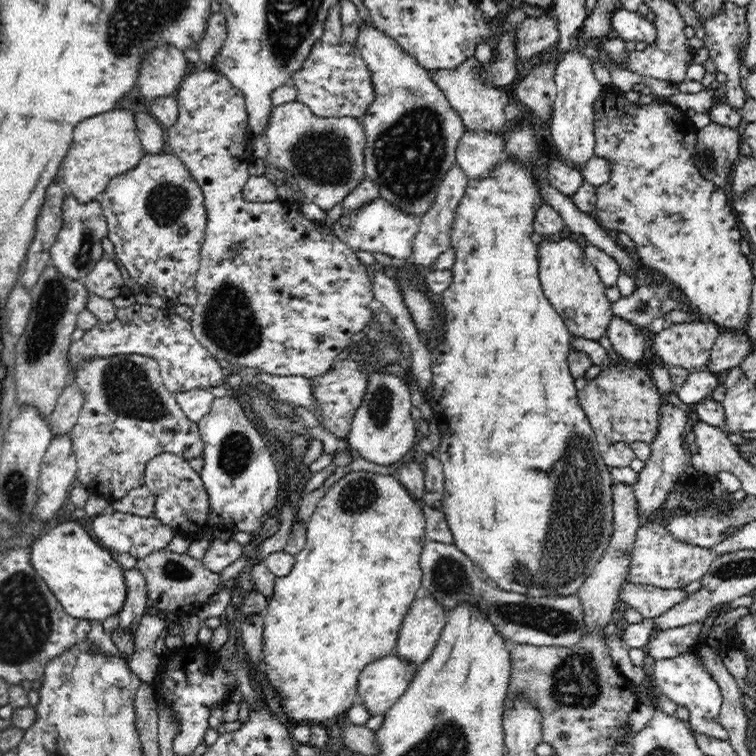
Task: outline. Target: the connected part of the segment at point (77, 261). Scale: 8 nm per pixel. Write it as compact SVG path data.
M69 193L62 206L62 228L50 249L52 264L64 277L82 281L92 272L95 264L103 259L102 240L108 236L107 220L102 205L96 200L80 203L76 196Z

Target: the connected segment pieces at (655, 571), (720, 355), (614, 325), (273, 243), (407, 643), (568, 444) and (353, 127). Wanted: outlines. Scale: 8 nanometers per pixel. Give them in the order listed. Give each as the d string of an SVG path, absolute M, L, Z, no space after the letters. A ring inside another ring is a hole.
M661 513L648 520L642 520L637 530L635 545L631 552L631 563L627 582L652 585L662 589L682 589L686 584L702 578L708 572L710 564L718 556L710 549L697 547L692 543L682 543L666 529L666 520Z
M720 331L713 344L710 360L708 360L705 370L716 376L718 374L726 375L726 372L740 366L744 358L751 353L750 339L747 331Z
M614 317L608 325L606 336L614 352L624 360L634 364L641 362L646 348L646 338L638 327Z
M200 67L195 72L186 75L174 94L179 106L177 121L166 131L167 151L177 157L189 174L200 185L204 195L204 206L206 210L205 239L200 249L199 270L195 283L197 303L192 307L193 314L190 321L191 331L202 346L209 350L211 355L218 360L226 360L231 367L258 368L268 374L278 376L303 376L306 378L319 377L326 373L336 356L347 348L350 342L364 329L364 326L372 320L370 302L375 298L370 280L371 269L358 257L353 248L342 242L334 234L322 234L318 228L321 223L308 220L303 212L291 203L277 200L275 202L250 202L244 199L243 188L249 180L248 172L255 162L253 154L253 131L249 127L249 114L246 110L245 96L222 74L216 71Z
M416 599L401 624L394 656L415 666L424 664L444 631L446 615L436 599Z
M504 160L502 164L492 172L492 176L488 180L472 180L467 182L466 190L464 193L464 198L460 202L456 210L456 219L454 219L453 225L451 226L451 247L456 250L456 260L452 266L452 273L454 273L454 282L452 286L448 287L442 294L442 308L444 308L444 340L442 343L438 344L434 350L431 351L431 369L432 369L432 382L431 386L431 397L428 398L432 410L434 410L433 422L439 426L440 434L442 434L441 441L437 450L437 456L442 463L442 470L444 475L444 492L443 492L443 506L442 511L446 517L446 522L448 523L448 528L452 533L452 544L458 547L460 552L466 554L470 561L480 569L484 578L489 582L494 583L496 587L502 589L502 591L513 592L522 595L528 595L528 597L540 598L544 595L550 595L550 597L559 596L570 596L576 595L578 589L582 586L582 583L589 574L592 574L596 563L602 558L606 546L608 546L608 540L612 534L613 530L613 510L612 510L612 478L610 477L610 472L606 467L605 460L603 459L603 454L600 454L598 449L598 439L596 439L596 433L594 429L590 426L590 421L583 412L580 403L578 402L578 391L574 387L574 378L569 371L568 353L571 348L569 346L571 334L567 329L563 318L556 312L556 309L552 306L552 303L547 300L545 294L543 293L543 288L540 283L539 278L539 268L538 268L538 247L530 239L532 234L532 222L538 208L543 206L543 201L540 197L540 191L538 191L537 182L533 178L533 172L529 172L526 168L523 168L518 162L513 162L512 160Z
M291 101L270 111L264 132L270 149L268 163L294 178L304 199L329 211L365 178L366 135L361 121L352 117L316 117L304 103Z

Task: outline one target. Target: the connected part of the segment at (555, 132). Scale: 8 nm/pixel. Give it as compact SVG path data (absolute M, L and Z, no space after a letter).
M578 47L568 51L556 67L555 86L557 94L553 108L551 135L558 149L558 157L580 169L592 156L595 156L596 136L594 132L594 107L603 88L592 73L592 59L586 58Z

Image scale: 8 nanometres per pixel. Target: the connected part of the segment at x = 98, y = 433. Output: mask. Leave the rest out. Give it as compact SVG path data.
M117 354L80 360L73 371L73 384L84 395L79 418L69 434L77 464L75 478L91 496L100 494L113 501L144 485L148 461L159 454L177 454L187 460L202 455L204 443L199 425L184 415L175 393L163 383L159 364L153 358L141 354Z

